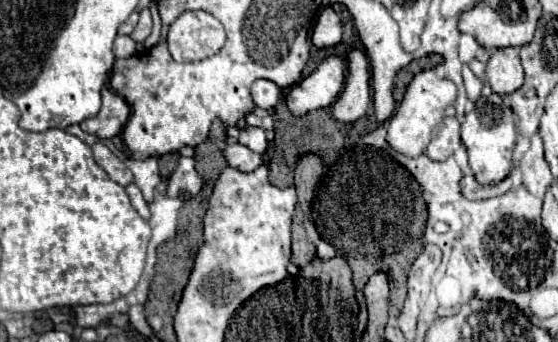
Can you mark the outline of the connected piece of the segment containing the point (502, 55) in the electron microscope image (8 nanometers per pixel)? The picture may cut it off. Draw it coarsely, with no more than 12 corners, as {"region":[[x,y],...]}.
{"region":[[515,47],[497,49],[487,63],[487,81],[497,95],[523,85]]}

